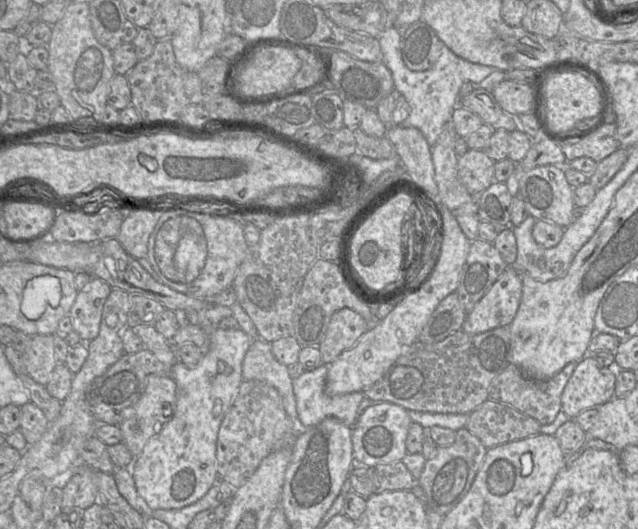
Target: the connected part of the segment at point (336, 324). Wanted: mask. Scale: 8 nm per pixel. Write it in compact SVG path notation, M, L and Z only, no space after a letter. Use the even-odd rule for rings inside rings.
M342 308L336 311L330 319L324 340L318 346L323 363L333 362L368 329L369 324L354 310Z

